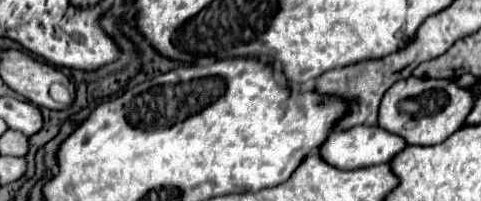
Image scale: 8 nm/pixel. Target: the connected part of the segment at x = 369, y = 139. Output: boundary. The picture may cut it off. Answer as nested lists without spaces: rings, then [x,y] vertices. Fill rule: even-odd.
[[[359,126],[359,128],[333,132],[325,140],[321,156],[329,164],[351,170],[351,168],[363,168],[363,166],[375,166],[375,164],[381,164],[381,162],[391,162],[391,158],[397,156],[405,146],[407,146],[407,142],[401,136],[391,134],[391,132],[383,130],[381,126]]]

